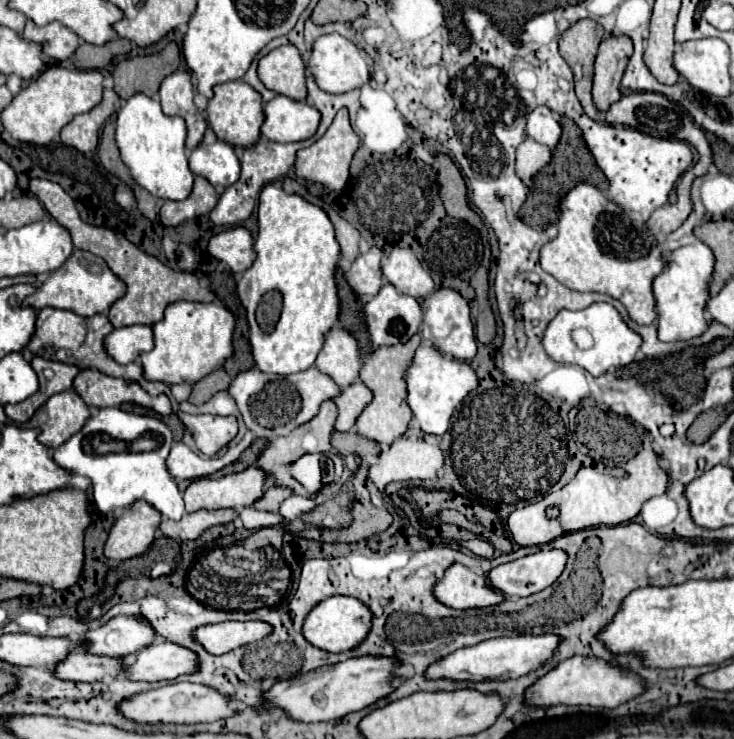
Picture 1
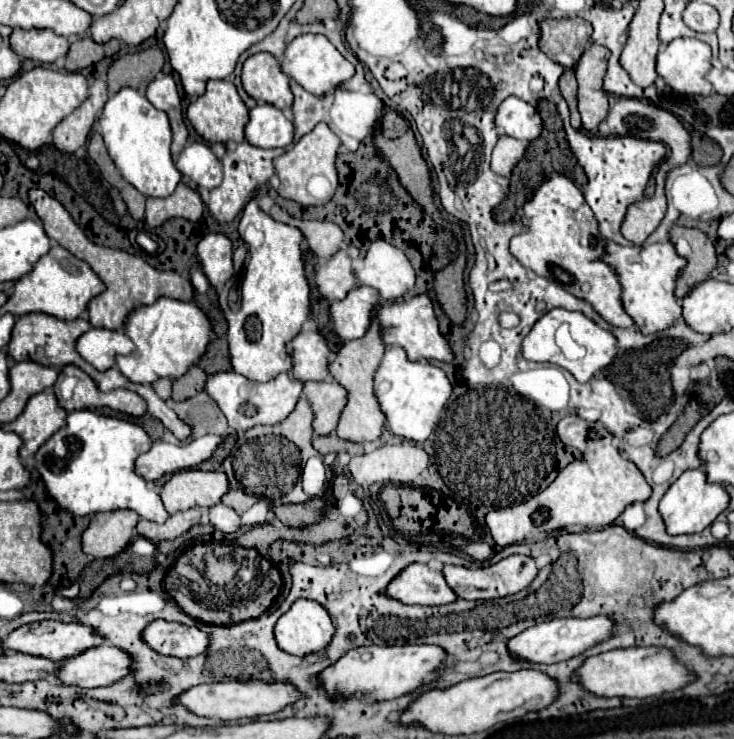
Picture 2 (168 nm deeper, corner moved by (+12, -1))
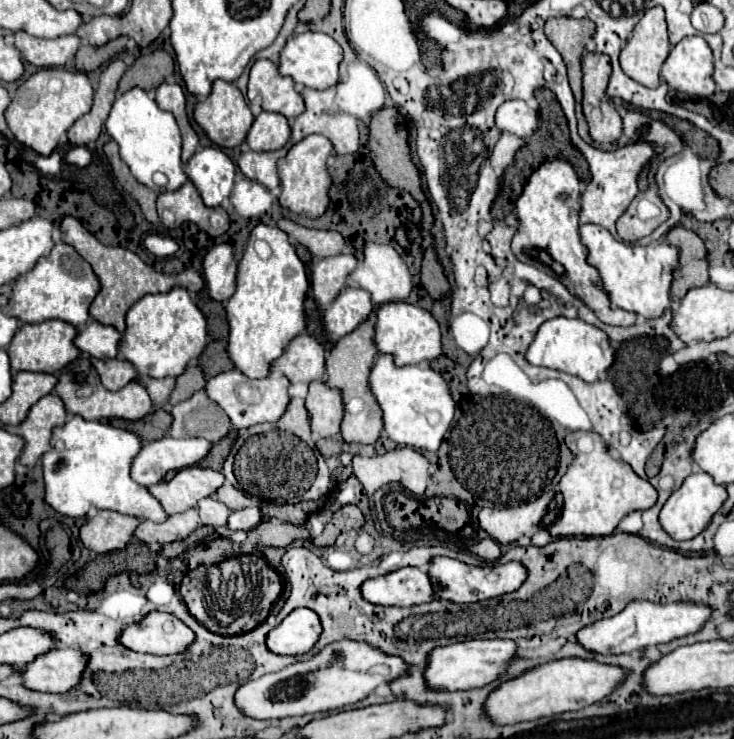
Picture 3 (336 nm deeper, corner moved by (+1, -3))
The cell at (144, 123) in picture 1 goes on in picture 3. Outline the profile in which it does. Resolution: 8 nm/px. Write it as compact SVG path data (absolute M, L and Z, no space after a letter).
M131 88L123 96L119 96L113 102L105 128L107 128L109 136L119 144L121 160L129 166L129 170L137 178L137 182L145 184L151 190L157 190L157 186L151 180L153 172L163 172L169 178L167 190L171 190L171 192L179 190L187 182L187 176L185 176L183 164L181 164L179 126L177 126L173 114L163 112L157 106L157 102L149 96L149 92L145 92L141 88Z

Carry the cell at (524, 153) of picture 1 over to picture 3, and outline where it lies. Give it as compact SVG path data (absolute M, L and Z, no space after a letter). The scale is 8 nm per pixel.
M503 132L501 138L499 138L499 142L493 148L493 154L491 154L491 166L493 166L493 170L497 174L503 174L505 168L513 162L517 150L523 148L523 146L525 146L525 140L523 138L515 136L515 134Z

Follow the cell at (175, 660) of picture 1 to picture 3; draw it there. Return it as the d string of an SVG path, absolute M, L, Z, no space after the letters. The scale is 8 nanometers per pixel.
M55 648L23 666L25 686L41 692L69 692L79 686L89 656L75 648Z

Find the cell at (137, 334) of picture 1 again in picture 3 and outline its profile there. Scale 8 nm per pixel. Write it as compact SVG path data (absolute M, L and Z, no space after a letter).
M91 322L89 326L81 328L79 336L75 338L75 346L89 356L95 356L101 360L111 360L117 356L121 340L123 340L121 332L117 332L113 326L103 326L99 322Z

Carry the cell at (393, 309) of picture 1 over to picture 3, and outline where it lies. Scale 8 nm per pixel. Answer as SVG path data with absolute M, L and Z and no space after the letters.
M345 288L335 298L331 308L323 310L325 330L329 332L331 340L341 340L343 336L351 334L359 324L363 324L369 314L373 312L371 294L363 288Z

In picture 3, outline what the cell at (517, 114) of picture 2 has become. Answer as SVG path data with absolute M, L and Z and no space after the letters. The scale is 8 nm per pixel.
M509 100L499 106L495 124L501 132L511 132L523 140L529 140L539 126L539 114L523 100Z

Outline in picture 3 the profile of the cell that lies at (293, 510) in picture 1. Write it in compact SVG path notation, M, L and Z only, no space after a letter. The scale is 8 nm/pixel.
M253 506L253 508L243 508L243 510L237 510L237 512L231 512L227 526L231 530L253 530L261 522L263 522L261 508Z

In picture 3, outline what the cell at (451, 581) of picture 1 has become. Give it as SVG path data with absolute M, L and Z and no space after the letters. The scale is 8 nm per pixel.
M407 566L387 576L367 580L363 584L363 598L381 606L417 606L439 596L425 570Z

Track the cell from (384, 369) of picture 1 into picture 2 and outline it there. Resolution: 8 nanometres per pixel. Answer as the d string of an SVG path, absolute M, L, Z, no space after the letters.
M372 320L368 332L360 340L348 340L340 346L334 360L330 360L328 370L334 376L338 384L342 384L348 392L346 406L340 414L340 422L336 426L336 434L342 440L350 442L374 442L380 438L384 430L384 414L378 406L378 400L374 396L374 372L380 366L380 360L384 356L384 342L380 338L380 326L376 320Z

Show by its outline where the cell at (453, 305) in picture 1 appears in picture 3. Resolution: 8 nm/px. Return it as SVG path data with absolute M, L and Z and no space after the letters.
M389 302L377 310L375 344L377 344L379 352L393 354L397 366L429 362L443 354L439 322L433 318L431 312L427 312L419 306L413 306L409 302Z

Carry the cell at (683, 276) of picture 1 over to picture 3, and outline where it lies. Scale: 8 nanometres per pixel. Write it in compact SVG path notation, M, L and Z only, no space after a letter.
M583 224L581 226L581 242L589 250L589 262L599 270L603 278L603 286L609 292L611 304L615 308L623 308L627 312L635 312L647 320L657 320L671 308L671 282L673 274L679 268L679 250L671 244L657 246L641 246L641 244L625 244L611 236L609 230Z

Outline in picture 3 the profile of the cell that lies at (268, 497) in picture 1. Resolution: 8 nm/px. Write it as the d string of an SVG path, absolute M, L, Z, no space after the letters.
M225 482L225 484L217 490L215 498L217 498L219 502L223 502L225 506L229 506L231 510L241 510L241 508L247 508L247 506L251 504L251 498L247 498L243 492L239 492L239 490L237 490L235 486L231 486L229 482Z

